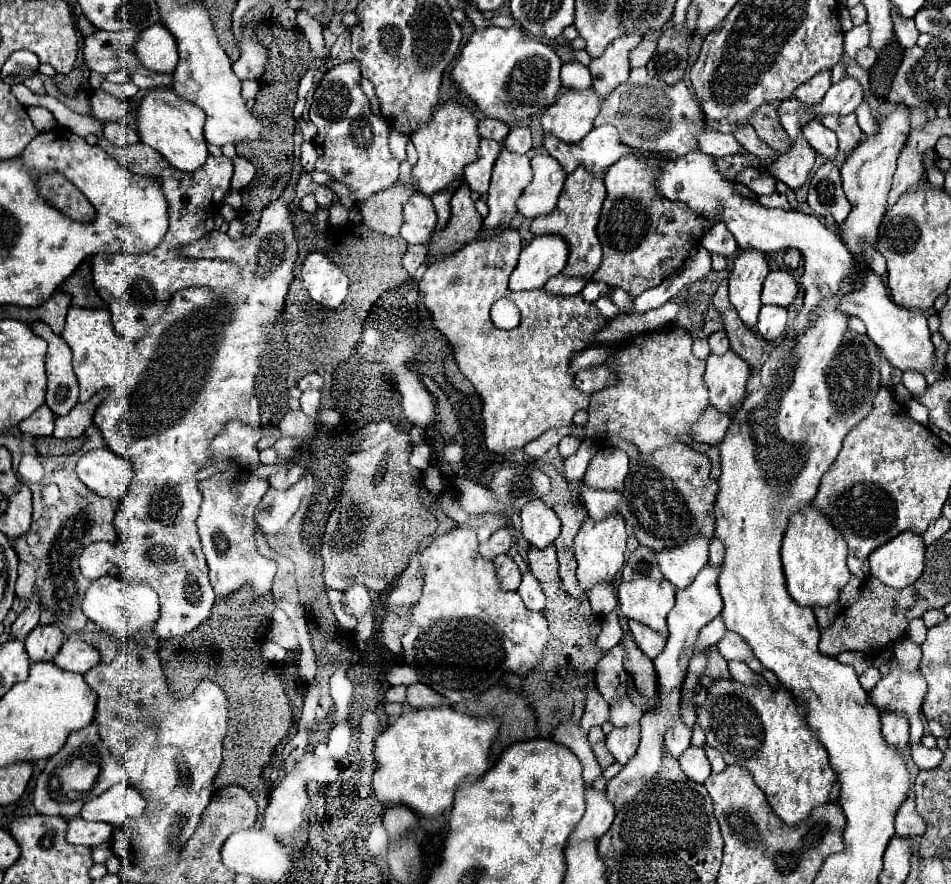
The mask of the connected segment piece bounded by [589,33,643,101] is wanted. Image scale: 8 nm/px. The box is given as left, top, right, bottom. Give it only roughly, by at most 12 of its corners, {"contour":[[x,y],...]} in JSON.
{"contour":[[641,33],[615,39],[591,59],[593,89],[603,101],[629,77],[629,51]]}

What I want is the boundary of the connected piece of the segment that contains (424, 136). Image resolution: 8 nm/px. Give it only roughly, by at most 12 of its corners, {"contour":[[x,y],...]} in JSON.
{"contour":[[447,101],[411,133],[411,175],[433,195],[463,177],[477,119]]}

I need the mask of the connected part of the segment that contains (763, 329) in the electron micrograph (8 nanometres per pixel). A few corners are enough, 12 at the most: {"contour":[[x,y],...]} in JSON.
{"contour":[[761,307],[757,329],[765,341],[785,331],[787,309]]}

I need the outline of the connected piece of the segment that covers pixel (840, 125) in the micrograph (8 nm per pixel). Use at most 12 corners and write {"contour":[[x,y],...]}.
{"contour":[[855,113],[825,115],[821,123],[837,133],[839,150],[863,141]]}

